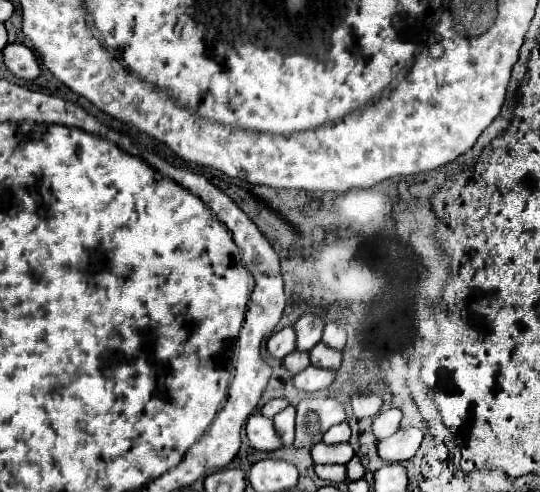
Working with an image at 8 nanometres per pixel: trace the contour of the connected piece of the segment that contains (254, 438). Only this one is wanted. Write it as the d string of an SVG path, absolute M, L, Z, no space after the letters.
M255 412L249 418L245 430L247 430L247 438L249 438L249 442L255 450L271 452L271 450L277 450L277 448L283 446L283 440L275 434L273 420L263 416L261 412Z

